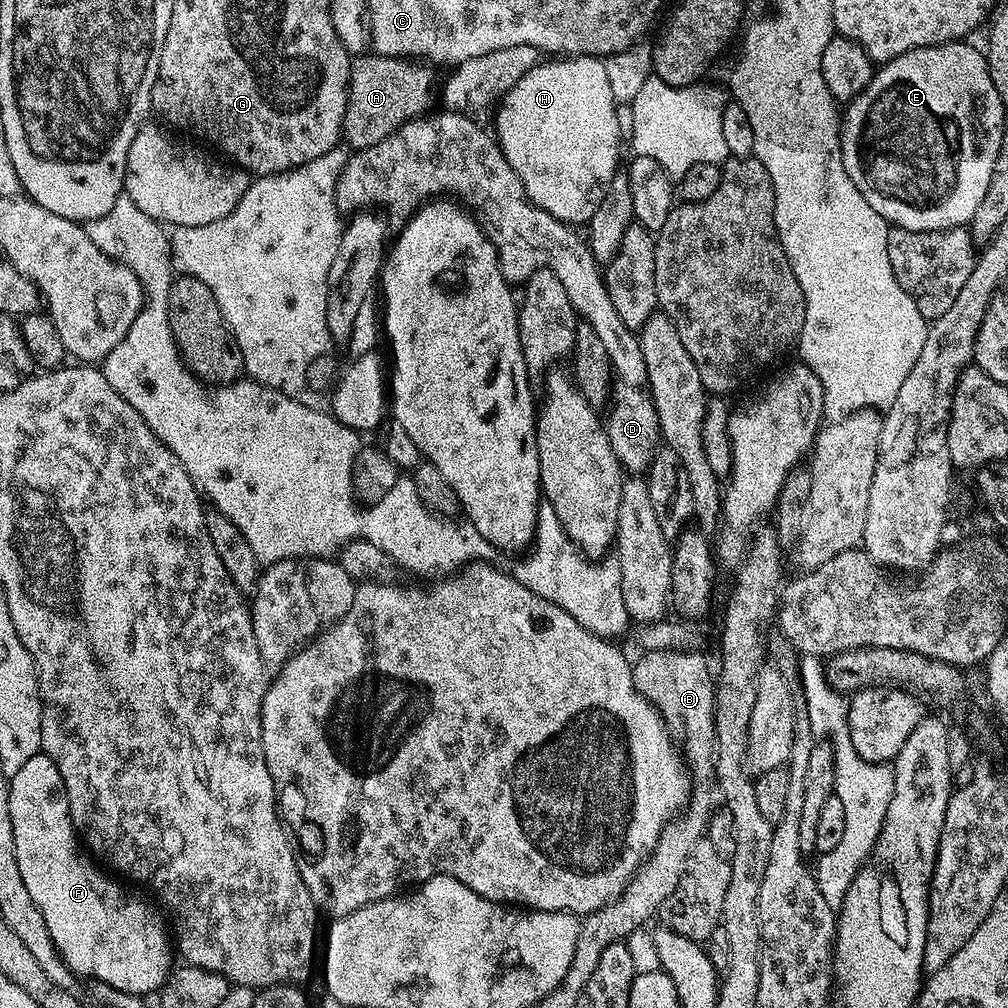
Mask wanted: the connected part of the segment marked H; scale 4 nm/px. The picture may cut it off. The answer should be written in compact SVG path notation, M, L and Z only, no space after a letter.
M594 56L545 59L543 62L536 64L530 74L523 77L517 85L511 88L495 109L495 112L497 112L494 135L500 144L502 154L506 154L506 162L510 162L514 166L514 174L518 174L518 178L522 178L522 184L526 186L526 192L534 203L542 210L546 210L546 214L558 218L564 224L587 225L597 210L598 204L602 202L607 187L610 186L611 179L618 171L616 163L620 160L620 116L616 113L616 109L618 109L618 103L610 88L610 77L607 73L605 61Z

